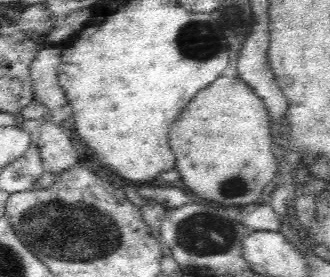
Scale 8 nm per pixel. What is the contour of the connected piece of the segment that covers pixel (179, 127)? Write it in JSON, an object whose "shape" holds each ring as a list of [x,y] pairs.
{"shape":[[[222,74],[212,86],[192,98],[170,130],[170,146],[184,184],[194,194],[228,208],[253,207],[262,190],[278,176],[278,160],[270,150],[268,112],[262,100],[238,76],[228,78]]]}

